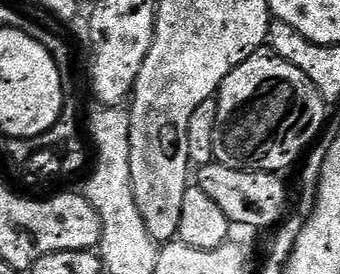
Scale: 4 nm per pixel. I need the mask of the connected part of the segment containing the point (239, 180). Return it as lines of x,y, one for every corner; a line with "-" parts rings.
215,159
208,165
199,166
198,173
200,173
199,189
206,191
206,195
210,195
210,199
214,199
214,203
218,203
218,207
222,207
226,219
233,226
245,225
248,229
265,229
268,231
285,216
284,204
290,201
290,193
288,197
283,183
280,182
281,178
277,174
251,173
248,169
231,169
225,165
220,165

